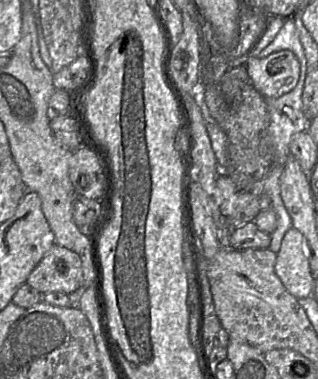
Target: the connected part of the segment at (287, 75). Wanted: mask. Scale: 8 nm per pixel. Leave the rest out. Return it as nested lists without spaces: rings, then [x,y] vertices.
[[[289,50],[275,52],[265,58],[243,59],[248,79],[264,98],[279,98],[297,84],[300,64]]]

